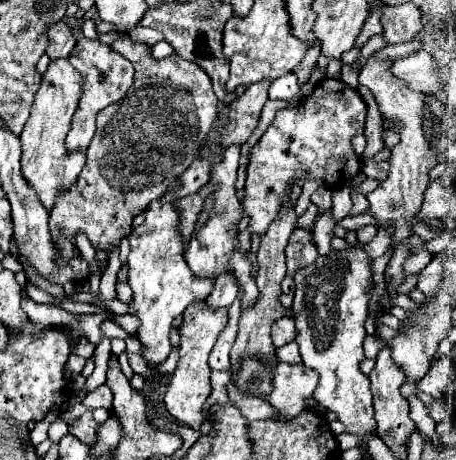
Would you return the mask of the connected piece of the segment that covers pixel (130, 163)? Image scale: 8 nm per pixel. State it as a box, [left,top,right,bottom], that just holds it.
[49,35,219,271]

